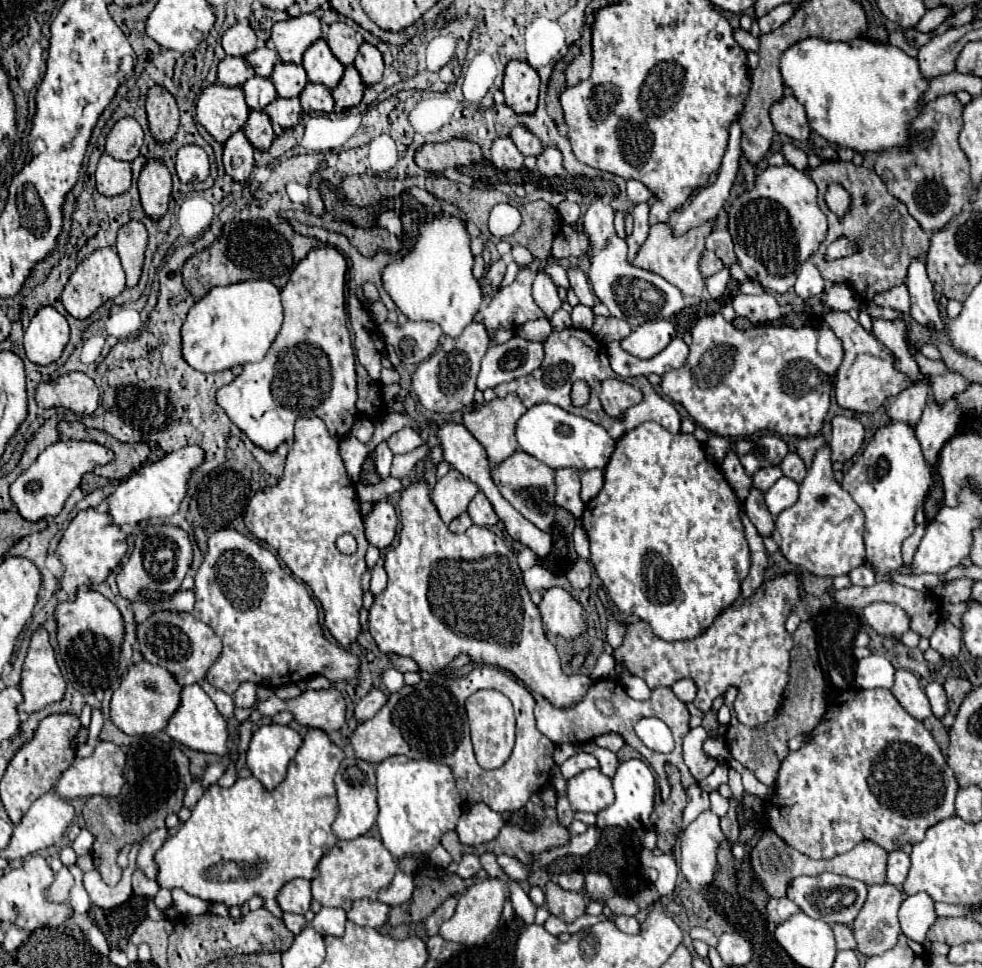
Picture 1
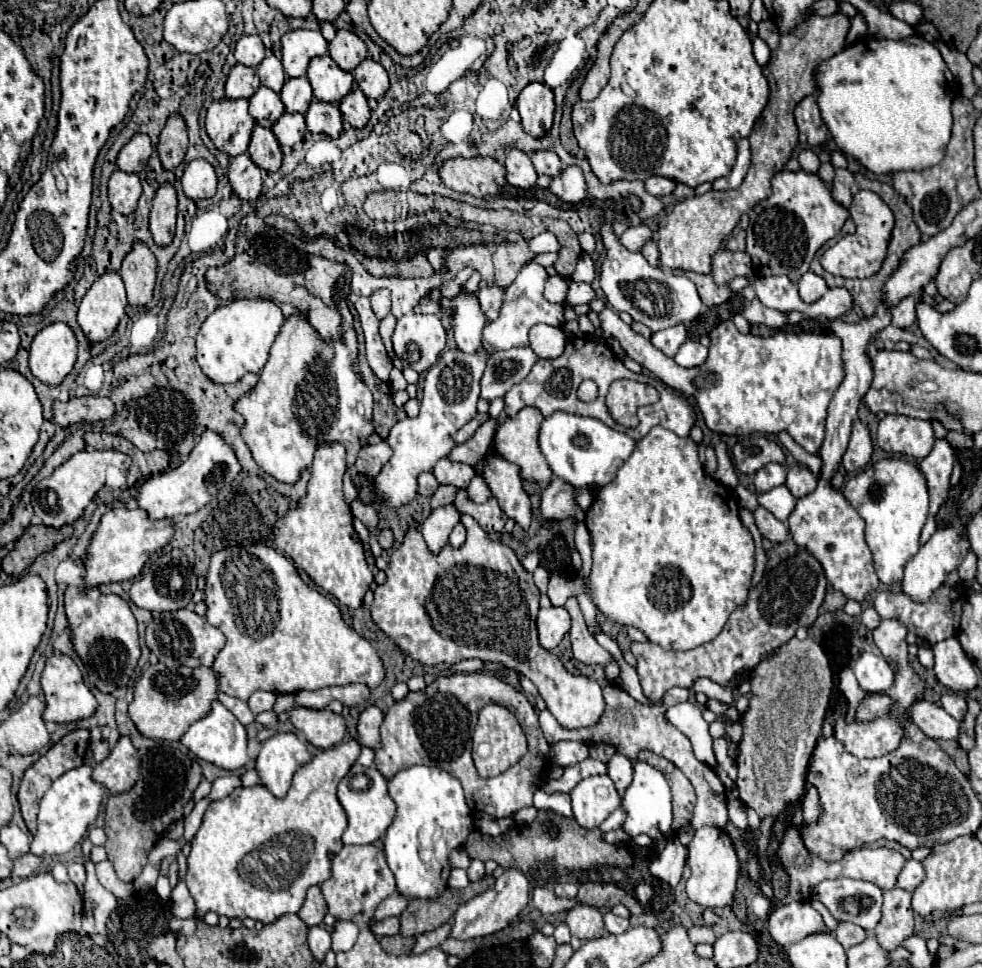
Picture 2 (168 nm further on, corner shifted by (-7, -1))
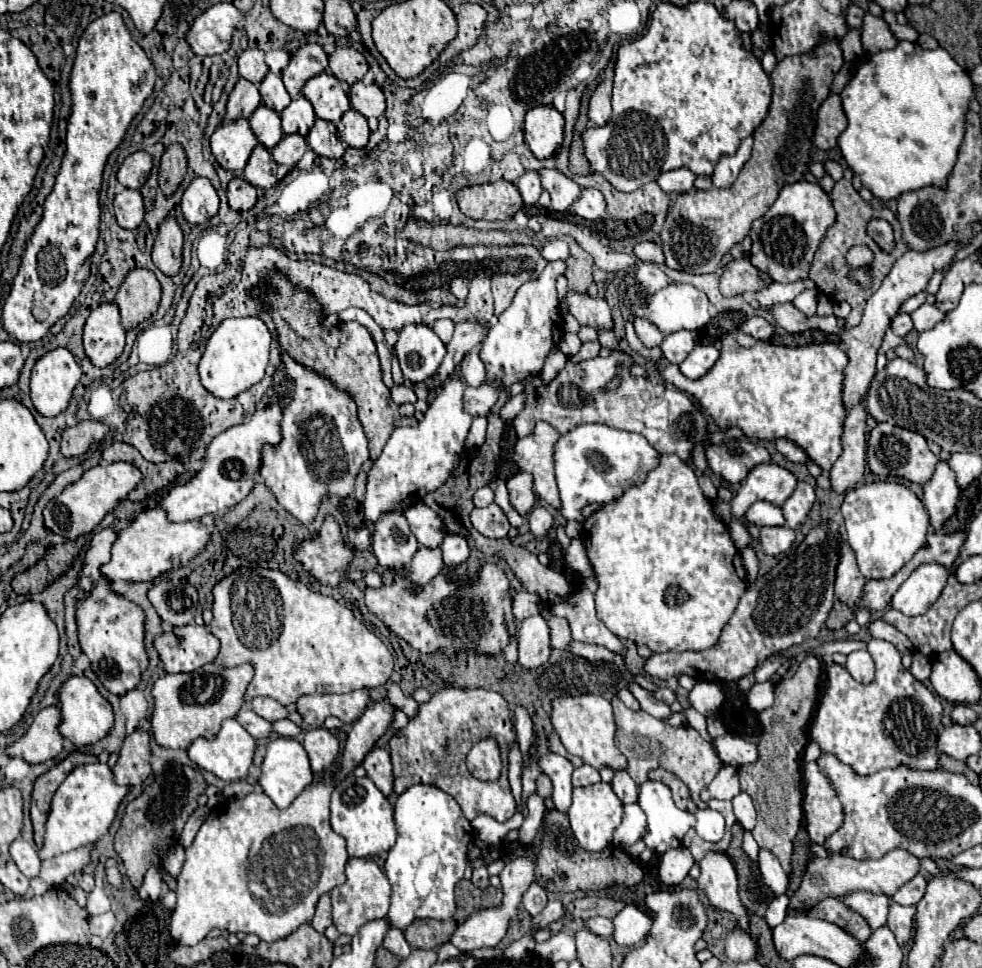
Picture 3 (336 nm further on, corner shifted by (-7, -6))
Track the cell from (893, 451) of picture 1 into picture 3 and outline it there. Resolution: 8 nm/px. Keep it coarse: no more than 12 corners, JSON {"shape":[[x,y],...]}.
{"shape":[[898,481],[850,489],[840,511],[866,579],[896,575],[928,511]]}

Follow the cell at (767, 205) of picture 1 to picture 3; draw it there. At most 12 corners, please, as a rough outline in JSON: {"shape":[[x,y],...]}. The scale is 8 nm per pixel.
{"shape":[[818,183],[782,187],[750,229],[772,281],[806,279],[834,225]]}

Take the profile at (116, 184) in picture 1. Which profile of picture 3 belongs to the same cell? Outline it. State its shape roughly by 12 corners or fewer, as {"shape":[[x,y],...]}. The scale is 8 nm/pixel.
{"shape":[[138,189],[114,197],[114,215],[124,229],[136,229],[144,219]]}

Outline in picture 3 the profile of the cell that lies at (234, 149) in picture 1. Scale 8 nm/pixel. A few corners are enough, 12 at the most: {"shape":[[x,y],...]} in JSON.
{"shape":[[234,177],[228,183],[228,205],[250,211],[256,205],[256,187]]}

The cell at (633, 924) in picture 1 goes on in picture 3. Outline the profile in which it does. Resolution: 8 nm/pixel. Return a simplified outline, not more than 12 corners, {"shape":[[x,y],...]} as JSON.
{"shape":[[592,917],[586,921],[590,931],[600,937],[614,933],[612,919]]}

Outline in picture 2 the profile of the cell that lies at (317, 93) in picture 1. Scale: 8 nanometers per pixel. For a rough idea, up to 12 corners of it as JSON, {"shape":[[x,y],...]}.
{"shape":[[312,100],[308,132],[338,138],[344,130],[338,106]]}

